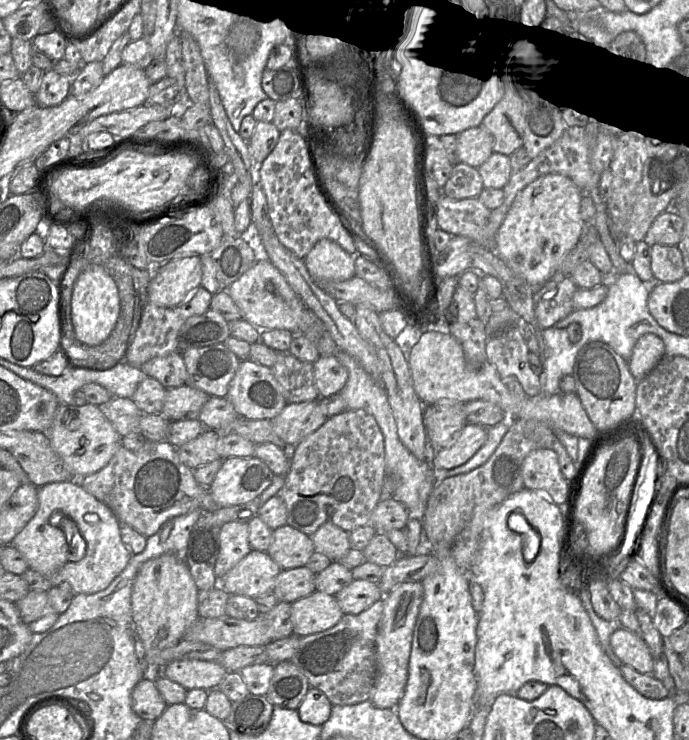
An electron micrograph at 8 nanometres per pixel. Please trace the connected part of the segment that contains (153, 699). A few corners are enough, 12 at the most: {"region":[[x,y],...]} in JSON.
{"region":[[153,676],[136,684],[131,700],[134,712],[151,721],[168,706]]}

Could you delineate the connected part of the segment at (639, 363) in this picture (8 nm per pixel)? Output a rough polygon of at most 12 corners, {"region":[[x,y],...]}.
{"region":[[652,333],[635,343],[628,368],[642,380],[664,357],[665,346]]}

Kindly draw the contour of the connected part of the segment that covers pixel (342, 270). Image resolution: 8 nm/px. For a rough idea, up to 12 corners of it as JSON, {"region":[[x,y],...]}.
{"region":[[327,238],[304,263],[318,283],[355,276],[355,255]]}

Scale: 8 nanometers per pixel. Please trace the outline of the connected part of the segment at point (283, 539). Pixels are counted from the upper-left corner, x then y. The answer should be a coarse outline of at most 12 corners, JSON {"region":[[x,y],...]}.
{"region":[[285,524],[266,552],[282,570],[306,565],[310,536]]}

